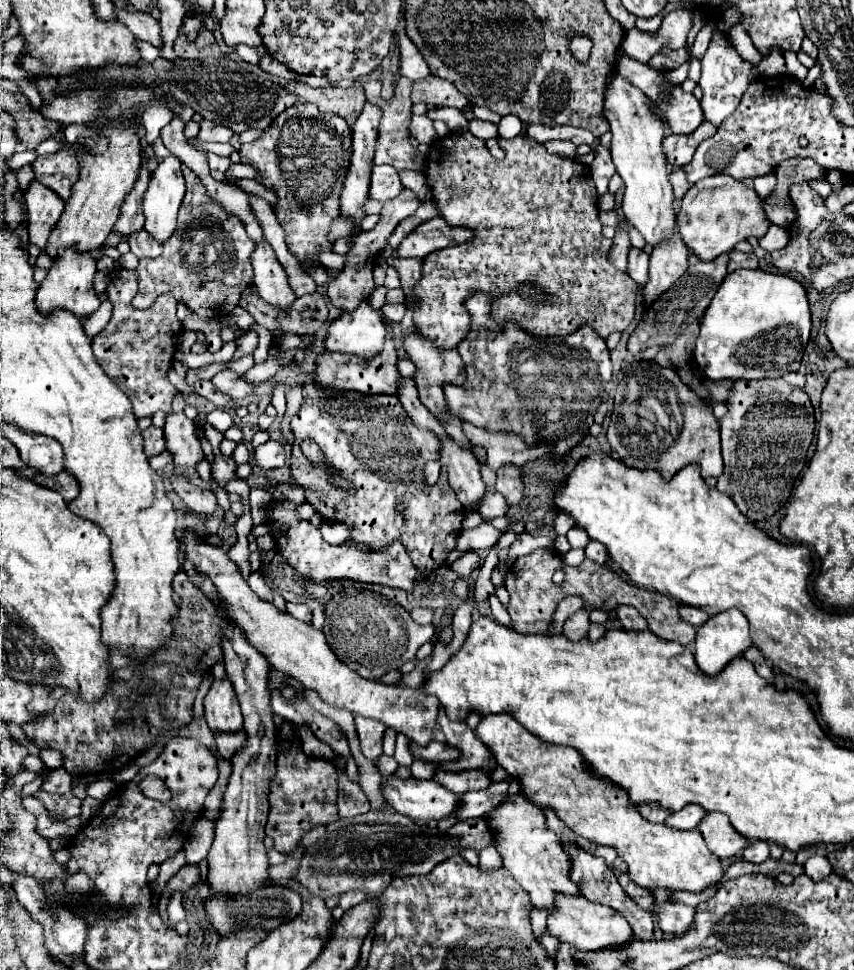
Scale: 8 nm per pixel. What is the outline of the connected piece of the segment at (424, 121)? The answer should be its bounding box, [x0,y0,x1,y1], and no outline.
[408,116,436,144]

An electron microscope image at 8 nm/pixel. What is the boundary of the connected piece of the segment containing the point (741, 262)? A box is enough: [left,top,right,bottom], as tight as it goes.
[728,250,758,272]

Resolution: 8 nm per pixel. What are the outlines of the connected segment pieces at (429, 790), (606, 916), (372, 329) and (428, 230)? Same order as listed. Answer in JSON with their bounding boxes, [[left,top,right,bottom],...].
[[382,778,458,820],[548,894,634,952],[324,300,386,360],[398,216,474,258]]

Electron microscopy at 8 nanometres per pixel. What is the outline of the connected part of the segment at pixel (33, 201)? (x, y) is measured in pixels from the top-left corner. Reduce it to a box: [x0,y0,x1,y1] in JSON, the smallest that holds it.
[24,180,64,250]

